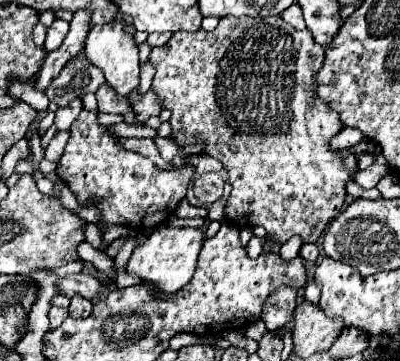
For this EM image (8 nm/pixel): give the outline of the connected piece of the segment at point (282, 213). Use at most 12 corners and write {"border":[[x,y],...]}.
{"border":[[281,16],[153,48],[179,146],[231,182],[225,222],[317,242],[355,156]]}

